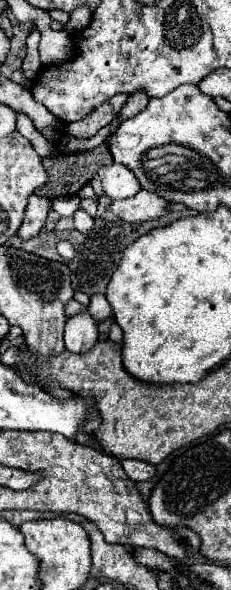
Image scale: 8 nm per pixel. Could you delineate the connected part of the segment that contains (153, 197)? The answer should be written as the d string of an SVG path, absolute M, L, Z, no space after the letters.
M141 190L133 198L113 200L111 212L125 222L145 222L145 220L157 220L163 214L167 214L169 204L171 202L167 202L165 198L159 198L159 194Z

